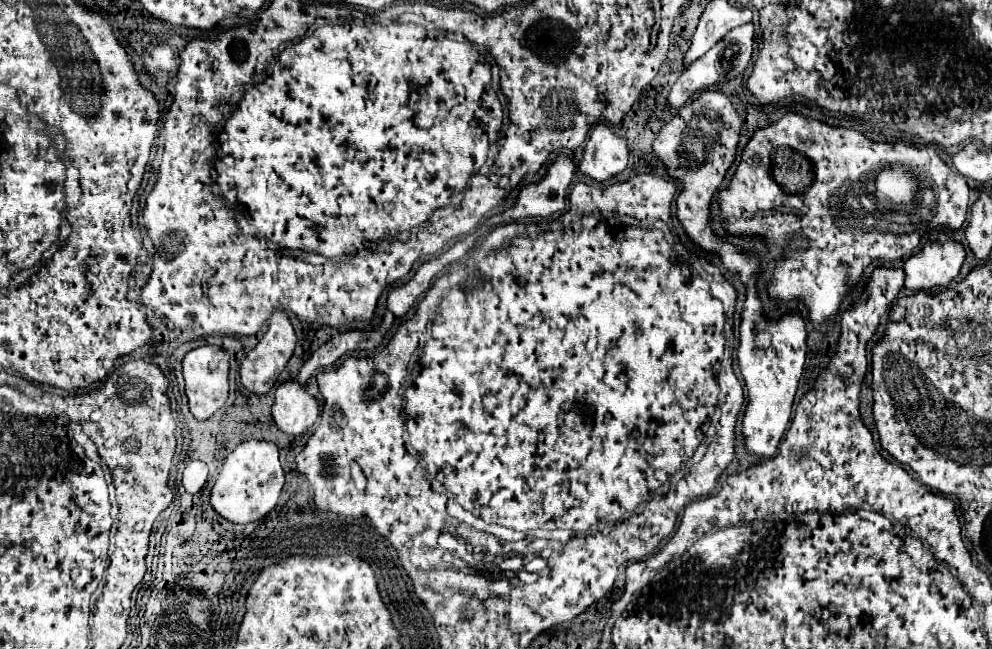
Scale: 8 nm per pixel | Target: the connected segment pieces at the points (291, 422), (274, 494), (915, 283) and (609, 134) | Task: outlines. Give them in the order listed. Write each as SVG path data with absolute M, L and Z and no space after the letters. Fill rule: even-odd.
M284 380L276 388L272 416L286 434L304 434L318 420L318 400L296 380Z
M246 440L238 444L238 448L226 456L224 466L216 478L210 496L212 508L234 524L248 524L266 516L276 506L284 486L284 470L278 456L278 446L274 442Z
M940 232L936 240L926 242L920 252L912 254L904 262L906 288L928 290L930 286L948 286L958 276L966 250L962 242L954 240L946 232Z
M596 124L584 146L584 158L578 166L578 172L598 182L604 182L622 172L626 164L628 164L626 138L618 136L612 128L604 124Z

